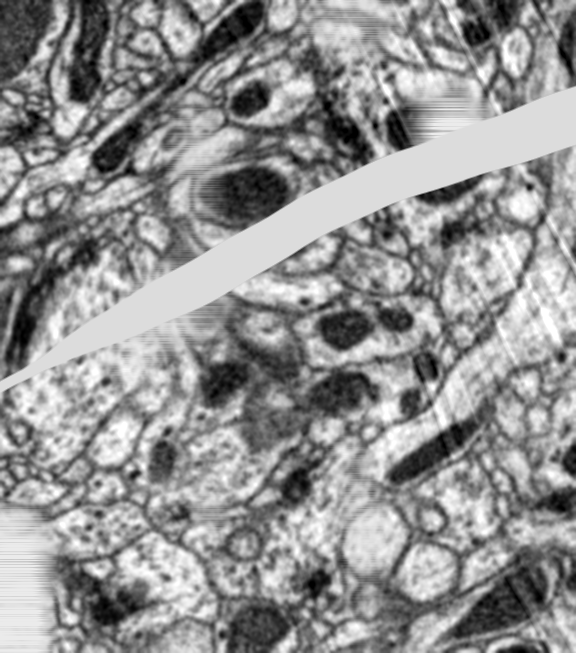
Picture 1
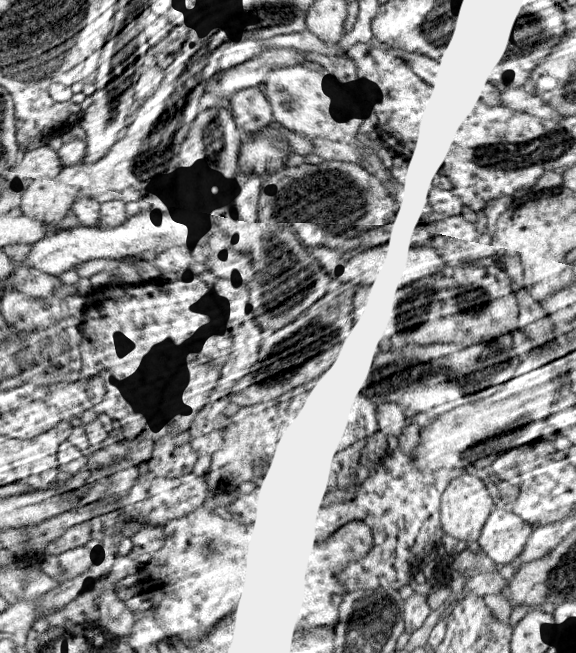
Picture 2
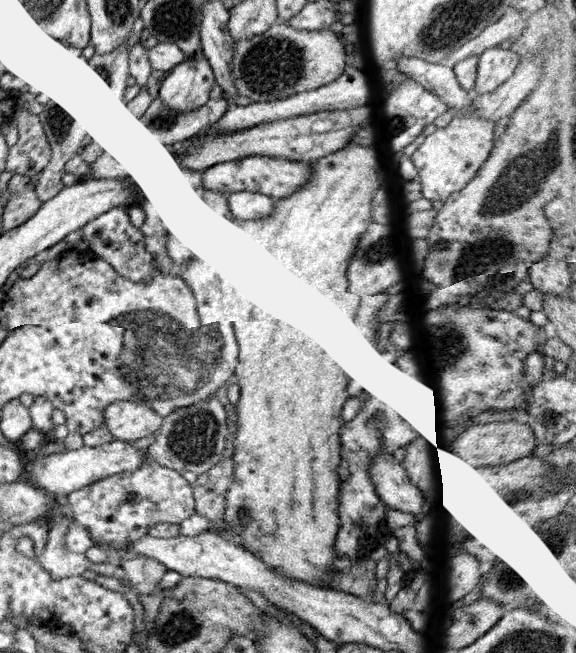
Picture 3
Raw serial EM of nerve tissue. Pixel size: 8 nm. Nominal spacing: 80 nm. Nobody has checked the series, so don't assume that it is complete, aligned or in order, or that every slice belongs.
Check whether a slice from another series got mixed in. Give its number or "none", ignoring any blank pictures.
none

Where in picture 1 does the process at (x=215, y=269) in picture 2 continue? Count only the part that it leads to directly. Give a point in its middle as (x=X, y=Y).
(x=150, y=227)

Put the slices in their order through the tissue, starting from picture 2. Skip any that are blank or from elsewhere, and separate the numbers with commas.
2, 1, 3

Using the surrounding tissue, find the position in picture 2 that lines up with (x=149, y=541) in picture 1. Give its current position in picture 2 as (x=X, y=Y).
(x=205, y=517)

